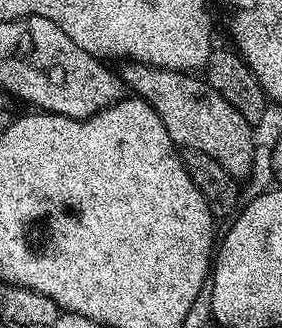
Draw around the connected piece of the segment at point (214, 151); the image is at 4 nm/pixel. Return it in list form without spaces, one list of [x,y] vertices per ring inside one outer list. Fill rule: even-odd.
[[[126,63],[120,69],[122,84],[133,96],[142,97],[160,115],[168,135],[174,140],[175,145],[183,150],[195,149],[204,151],[204,155],[212,155],[220,167],[229,177],[243,179],[250,173],[254,165],[254,129],[255,126],[228,99],[220,95],[220,91],[213,89],[201,76],[190,71],[179,71],[176,69],[157,69],[155,65],[144,65],[141,63]]]

